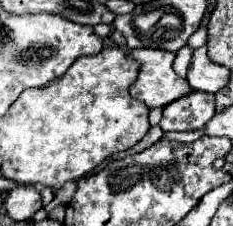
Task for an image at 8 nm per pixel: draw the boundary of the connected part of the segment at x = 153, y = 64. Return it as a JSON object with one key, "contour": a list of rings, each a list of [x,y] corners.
{"contour":[[[141,48],[131,50],[131,58],[139,64],[139,76],[129,86],[129,92],[149,108],[165,108],[165,104],[191,92],[187,80],[173,72],[173,52]]]}

